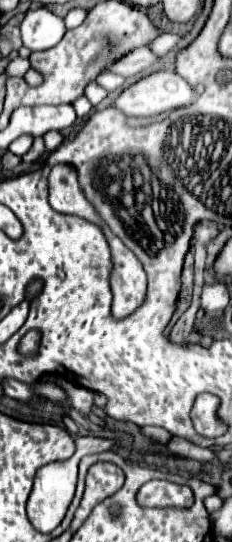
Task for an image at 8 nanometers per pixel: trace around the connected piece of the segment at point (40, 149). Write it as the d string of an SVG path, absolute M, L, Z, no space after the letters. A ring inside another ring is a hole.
M34 138L32 148L22 156L22 160L24 160L24 162L34 162L34 160L38 160L42 154L44 154L44 142L42 142L42 138Z

